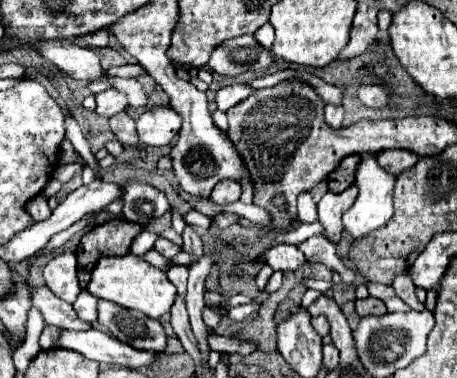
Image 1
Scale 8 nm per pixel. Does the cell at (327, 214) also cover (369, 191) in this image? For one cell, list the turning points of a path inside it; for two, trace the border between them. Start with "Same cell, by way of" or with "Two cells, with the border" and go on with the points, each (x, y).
Two cells, with the border (343, 231), (342, 216), (348, 208), (352, 207), (359, 192), (356, 184), (354, 184)

